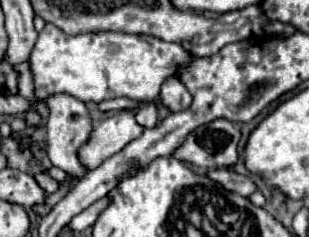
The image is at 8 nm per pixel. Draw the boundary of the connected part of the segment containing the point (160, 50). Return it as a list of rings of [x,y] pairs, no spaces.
[[[46,24],[38,34],[36,46],[32,50],[32,74],[36,86],[36,98],[44,100],[50,94],[70,94],[82,102],[102,102],[108,98],[132,98],[136,102],[154,102],[160,96],[160,86],[164,80],[174,78],[178,66],[186,66],[194,56],[178,44],[164,44],[164,40],[154,36],[134,36],[124,32],[88,32],[80,36],[66,36],[54,24]]]

